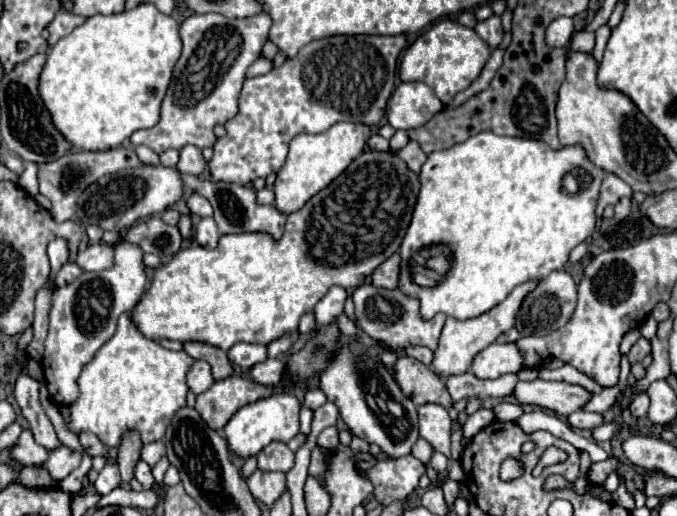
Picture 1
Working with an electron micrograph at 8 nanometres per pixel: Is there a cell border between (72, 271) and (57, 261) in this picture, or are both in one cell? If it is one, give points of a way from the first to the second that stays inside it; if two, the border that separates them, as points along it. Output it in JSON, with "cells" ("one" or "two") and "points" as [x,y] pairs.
{"cells":"two","points":[[56,287],[56,275],[59,273],[59,270],[63,267],[63,264],[66,264],[67,262]]}

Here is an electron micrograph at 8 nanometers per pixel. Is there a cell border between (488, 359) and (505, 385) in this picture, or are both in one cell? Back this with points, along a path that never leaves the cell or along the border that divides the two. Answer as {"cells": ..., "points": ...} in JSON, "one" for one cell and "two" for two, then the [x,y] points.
{"cells":"two","points":[[470,371],[473,374],[475,374],[477,378],[489,380],[496,380],[501,376],[504,376],[505,374],[517,373]]}

